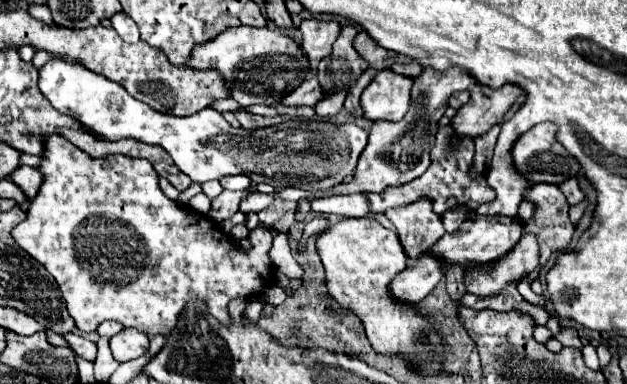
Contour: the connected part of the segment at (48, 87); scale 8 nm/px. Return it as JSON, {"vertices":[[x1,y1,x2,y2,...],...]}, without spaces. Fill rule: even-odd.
{"vertices":[[51,60,39,70,38,87,51,106,61,114,79,120,87,132,103,140,135,138,147,144,163,146,177,168,195,182,207,182,227,174,247,174,253,184,267,182,271,186,293,186,309,192,327,192,353,174,357,158,367,144,367,130,357,124,331,122,283,122,269,128,233,128,213,110,203,108,193,116,169,116,155,112,149,104,135,100,117,82,63,60]]}

